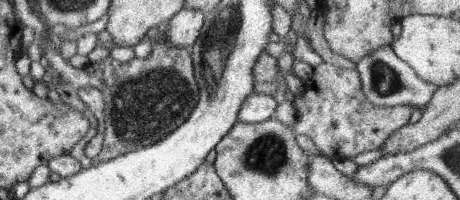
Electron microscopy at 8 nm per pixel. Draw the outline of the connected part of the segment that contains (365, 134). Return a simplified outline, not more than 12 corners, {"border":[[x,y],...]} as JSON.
{"border":[[329,62],[293,101],[295,135],[329,159],[379,150],[414,110],[371,103]]}

